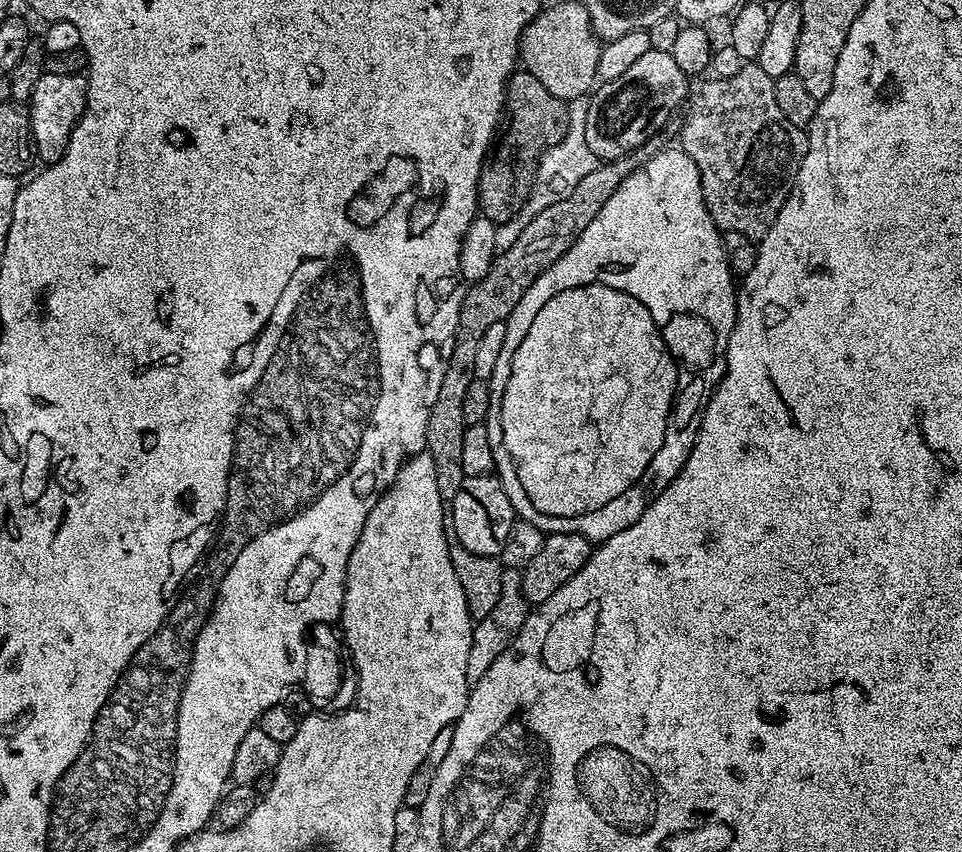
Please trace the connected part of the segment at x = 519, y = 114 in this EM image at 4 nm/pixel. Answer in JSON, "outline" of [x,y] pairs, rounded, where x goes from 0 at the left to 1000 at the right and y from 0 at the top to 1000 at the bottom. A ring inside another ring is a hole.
{"outline":[[[537,82],[528,94],[526,135],[522,154],[504,187],[497,214],[498,252],[509,256],[517,265],[537,257],[545,239],[550,238],[557,219],[557,201],[565,178],[580,171],[590,156],[591,123],[584,115],[576,115],[555,87]]]}

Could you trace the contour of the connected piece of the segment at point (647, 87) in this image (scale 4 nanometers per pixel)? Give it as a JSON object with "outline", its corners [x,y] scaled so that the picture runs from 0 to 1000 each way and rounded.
{"outline":[[[673,61],[647,87],[647,92],[627,95],[614,109],[609,134],[609,171],[621,189],[631,190],[650,183],[667,171],[699,136],[703,126],[716,112],[716,90],[705,82],[698,61]]]}

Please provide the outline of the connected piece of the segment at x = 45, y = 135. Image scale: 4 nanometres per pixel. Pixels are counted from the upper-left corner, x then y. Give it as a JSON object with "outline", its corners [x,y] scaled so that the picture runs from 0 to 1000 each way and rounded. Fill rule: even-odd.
{"outline":[[[47,83],[35,101],[35,110],[28,123],[29,137],[33,144],[33,167],[36,182],[43,194],[49,195],[60,190],[69,181],[73,157],[91,119],[91,96],[86,88],[78,89],[75,85]],[[43,188],[43,189],[42,189]]]}

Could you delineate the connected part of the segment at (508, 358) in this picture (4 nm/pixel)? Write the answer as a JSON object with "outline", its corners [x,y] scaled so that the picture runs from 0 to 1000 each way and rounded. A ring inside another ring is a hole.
{"outline":[[[691,173],[690,177],[680,181],[678,188],[673,188],[667,197],[659,200],[652,207],[642,218],[642,223],[638,223],[638,228],[634,228],[634,232],[630,232],[630,242],[626,242],[626,246],[622,246],[622,256],[617,256],[617,261],[613,261],[613,265],[609,265],[609,270],[605,270],[605,275],[599,281],[597,289],[593,289],[593,293],[588,293],[588,298],[584,298],[584,303],[580,303],[580,308],[576,308],[576,312],[572,312],[567,319],[559,322],[559,326],[555,326],[555,331],[551,331],[547,345],[543,345],[542,352],[538,353],[538,359],[534,359],[534,364],[530,364],[528,374],[524,377],[526,397],[522,400],[522,411],[518,414],[514,439],[506,446],[509,458],[507,493],[511,494],[507,498],[509,528],[514,528],[515,558],[524,561],[529,558],[530,541],[522,514],[522,500],[516,494],[520,492],[522,462],[526,458],[530,430],[534,425],[534,414],[537,413],[538,406],[543,406],[543,397],[547,397],[547,391],[555,379],[555,369],[559,369],[559,364],[563,364],[563,359],[568,359],[568,354],[572,354],[572,350],[576,350],[576,345],[580,345],[584,340],[593,340],[610,333],[625,333],[634,336],[638,340],[647,340],[651,345],[655,345],[655,350],[663,350],[663,354],[667,354],[667,359],[672,359],[672,364],[676,364],[696,415],[703,423],[703,466],[699,468],[699,485],[694,492],[692,509],[688,514],[688,523],[684,528],[684,533],[680,533],[680,538],[676,538],[676,547],[672,547],[667,561],[663,561],[663,566],[658,573],[651,575],[651,580],[642,580],[642,585],[630,589],[630,594],[622,594],[622,599],[613,599],[613,603],[604,606],[563,603],[555,594],[555,589],[551,589],[551,585],[547,585],[547,575],[543,575],[540,570],[529,572],[528,583],[540,609],[559,617],[567,627],[600,624],[611,634],[623,636],[633,634],[635,629],[659,617],[659,613],[663,613],[663,608],[667,608],[667,603],[681,587],[683,580],[709,552],[723,518],[723,511],[728,504],[728,492],[732,489],[732,478],[735,477],[736,469],[753,441],[757,403],[765,377],[767,338],[764,332],[762,335],[761,332],[763,332],[763,325],[755,308],[752,276],[738,256],[738,251],[734,246],[734,237],[730,232],[730,214],[726,204],[726,195],[721,195],[718,185],[706,173]]]}

